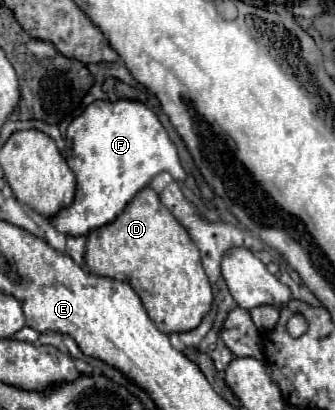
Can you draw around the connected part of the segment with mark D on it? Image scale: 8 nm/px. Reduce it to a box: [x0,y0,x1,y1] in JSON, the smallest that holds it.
[85,187,213,335]

